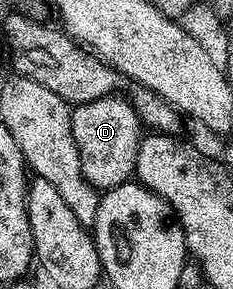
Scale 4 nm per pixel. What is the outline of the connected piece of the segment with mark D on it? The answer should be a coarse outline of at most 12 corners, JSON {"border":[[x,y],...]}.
{"border":[[120,94],[78,103],[71,133],[102,193],[130,182],[143,124]]}

